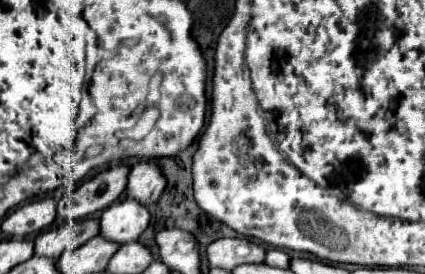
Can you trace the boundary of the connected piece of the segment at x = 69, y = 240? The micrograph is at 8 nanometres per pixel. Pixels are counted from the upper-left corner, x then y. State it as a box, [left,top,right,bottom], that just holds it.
[35,219,99,257]

